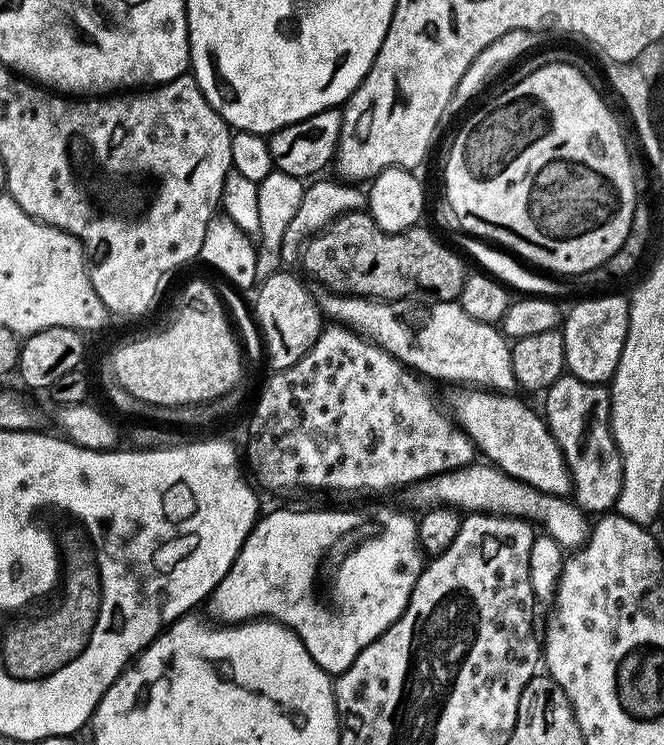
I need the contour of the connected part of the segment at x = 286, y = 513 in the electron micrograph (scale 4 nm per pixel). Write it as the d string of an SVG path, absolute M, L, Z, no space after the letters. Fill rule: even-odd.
M280 508L277 512L265 511L252 527L252 533L248 535L242 550L234 558L230 570L224 575L222 582L216 584L212 595L208 597L206 608L209 608L220 619L217 621L224 626L242 624L245 620L261 618L277 620L279 624L285 624L298 634L298 638L304 643L306 650L310 650L310 658L314 658L314 662L318 662L318 666L322 666L322 670L326 670L329 674L345 672L354 662L354 658L358 658L358 654L362 654L362 650L366 646L370 646L370 642L374 642L374 638L382 635L404 613L410 594L420 577L420 571L426 563L426 553L420 546L417 517L411 511L400 508L372 508L368 512L368 516L364 512L295 512L292 508Z

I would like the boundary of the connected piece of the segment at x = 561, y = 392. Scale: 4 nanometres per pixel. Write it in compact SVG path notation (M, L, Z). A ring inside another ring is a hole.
M571 374L559 376L543 393L544 408L542 415L548 421L552 436L560 443L568 469L572 475L572 492L574 503L586 514L604 514L615 509L616 499L624 485L624 463L620 451L612 440L612 394L605 385L582 382L582 378Z

